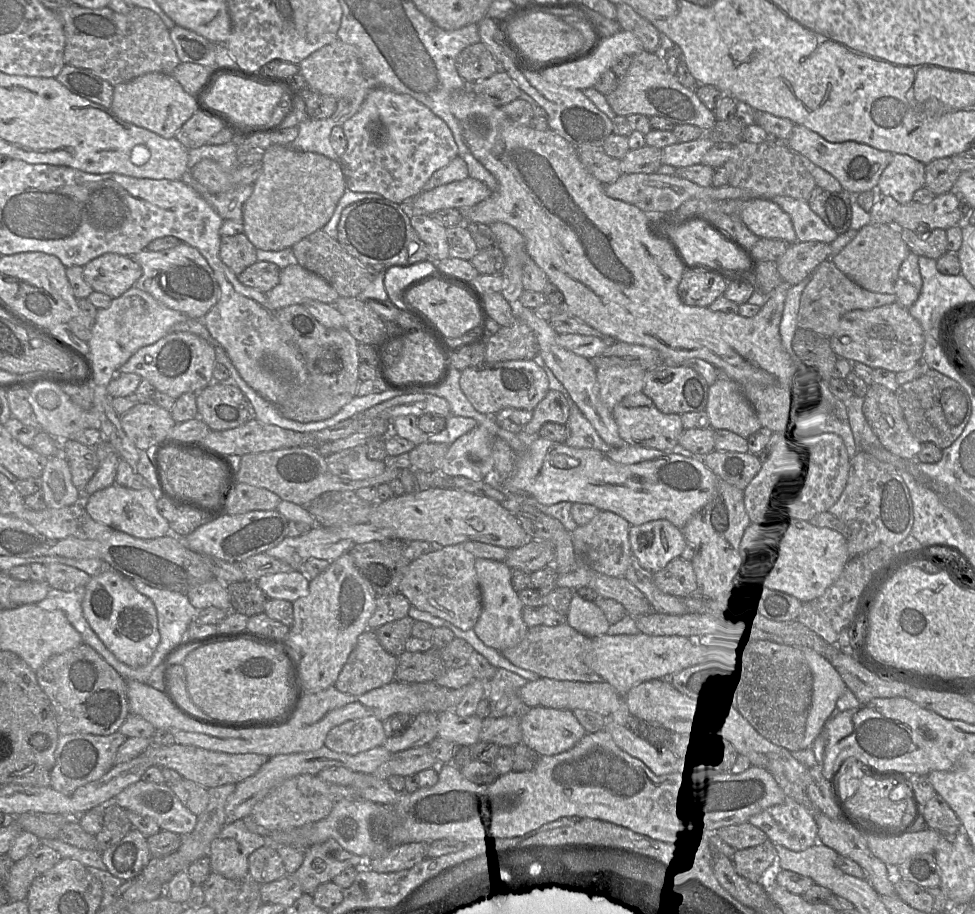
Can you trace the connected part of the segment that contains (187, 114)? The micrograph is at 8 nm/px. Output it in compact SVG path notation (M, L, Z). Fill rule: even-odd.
M146 73L114 87L112 111L122 120L150 130L163 138L172 138L196 112L192 95L170 74Z

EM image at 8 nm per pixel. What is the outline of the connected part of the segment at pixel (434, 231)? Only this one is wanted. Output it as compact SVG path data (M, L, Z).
M411 213L410 221L419 238L428 248L427 260L436 262L450 257L446 228L443 225L425 213Z

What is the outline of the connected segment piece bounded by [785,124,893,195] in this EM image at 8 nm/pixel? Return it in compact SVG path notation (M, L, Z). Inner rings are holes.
M794 124L792 134L785 142L797 154L801 154L821 167L841 184L844 191L857 195L868 190L876 190L883 170L891 162L893 154L856 141L829 142L809 128Z

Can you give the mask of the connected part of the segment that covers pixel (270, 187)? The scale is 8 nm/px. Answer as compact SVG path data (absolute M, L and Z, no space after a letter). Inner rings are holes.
M272 144L262 157L262 172L242 207L243 233L256 249L281 251L321 230L346 190L339 161L314 152Z

